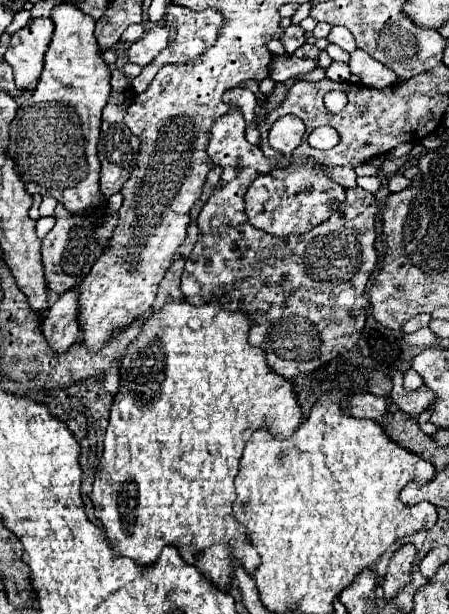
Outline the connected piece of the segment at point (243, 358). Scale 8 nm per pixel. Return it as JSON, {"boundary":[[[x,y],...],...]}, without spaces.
{"boundary":[[[172,299],[160,311],[150,315],[150,319],[142,327],[142,333],[138,335],[138,341],[134,341],[134,345],[130,345],[128,355],[122,359],[120,393],[114,397],[114,403],[110,409],[110,423],[108,423],[106,439],[104,439],[104,455],[100,459],[100,471],[96,473],[94,491],[90,495],[90,499],[94,503],[94,513],[96,513],[98,521],[102,523],[102,529],[110,541],[110,547],[114,549],[114,555],[130,557],[138,565],[148,567],[148,565],[156,563],[156,559],[160,557],[160,553],[166,545],[172,545],[178,549],[180,557],[186,563],[198,567],[200,573],[222,591],[230,589],[234,569],[238,565],[244,567],[244,571],[250,575],[254,575],[254,571],[260,565],[260,557],[258,557],[256,549],[248,545],[246,531],[232,517],[232,503],[236,499],[234,477],[238,475],[244,445],[248,443],[252,433],[258,429],[268,429],[272,435],[280,435],[280,439],[286,439],[300,427],[300,421],[302,421],[302,411],[296,401],[296,395],[292,393],[292,383],[268,369],[266,353],[262,353],[262,349],[248,345],[248,329],[250,329],[250,321],[246,319],[246,315],[244,313],[226,313],[222,309],[220,301],[212,301],[202,307],[192,307],[186,299],[182,299],[182,301]]]}

